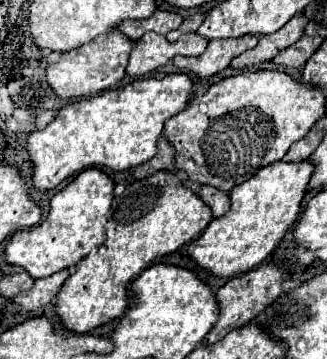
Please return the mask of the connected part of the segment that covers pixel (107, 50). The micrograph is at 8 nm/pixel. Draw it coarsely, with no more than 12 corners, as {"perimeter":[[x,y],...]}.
{"perimeter":[[112,31],[48,65],[62,99],[114,89],[134,43]]}

